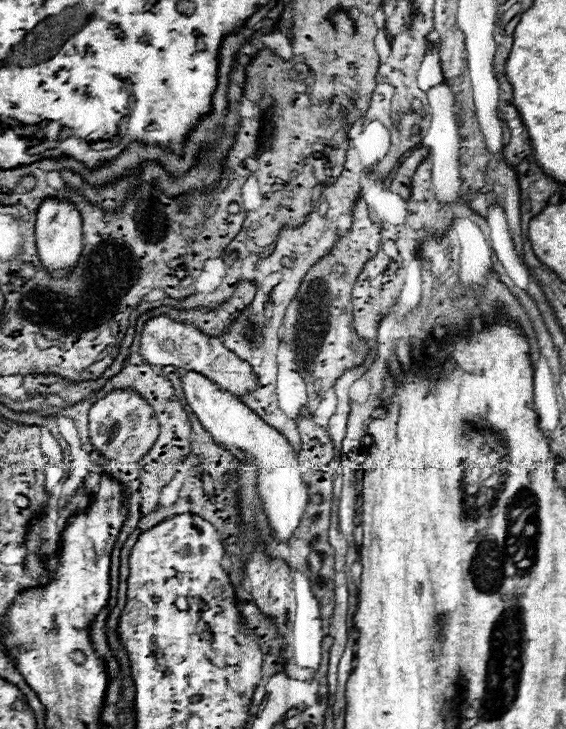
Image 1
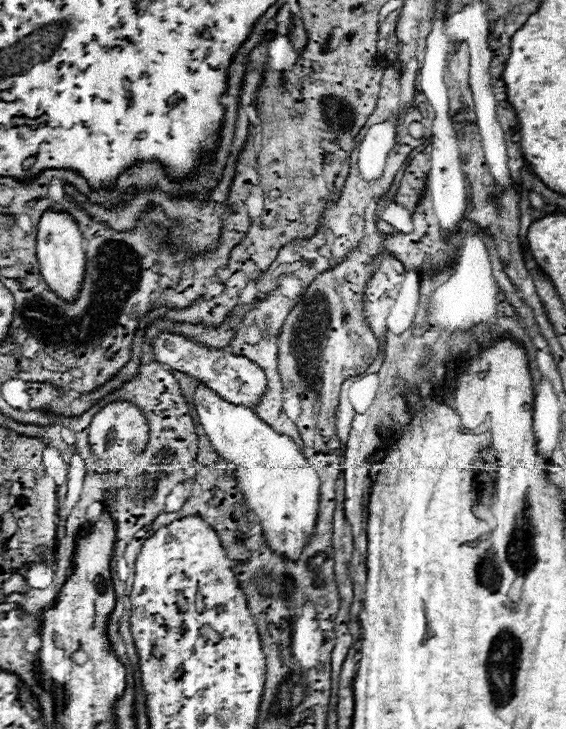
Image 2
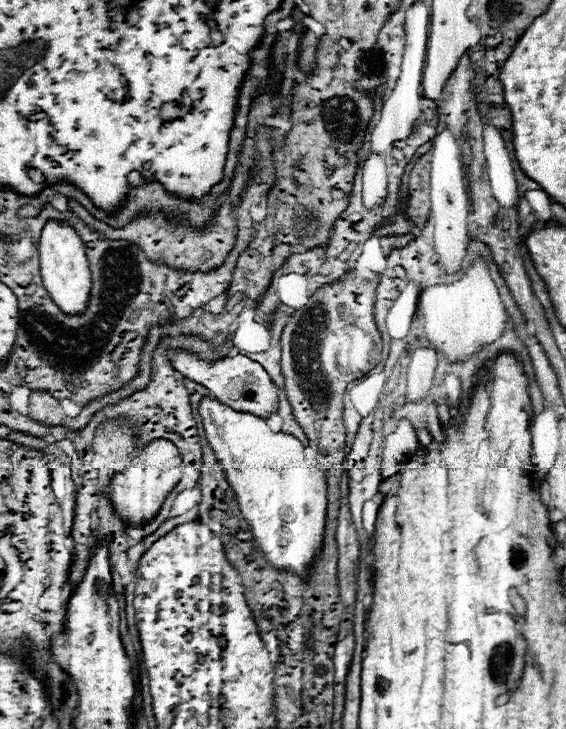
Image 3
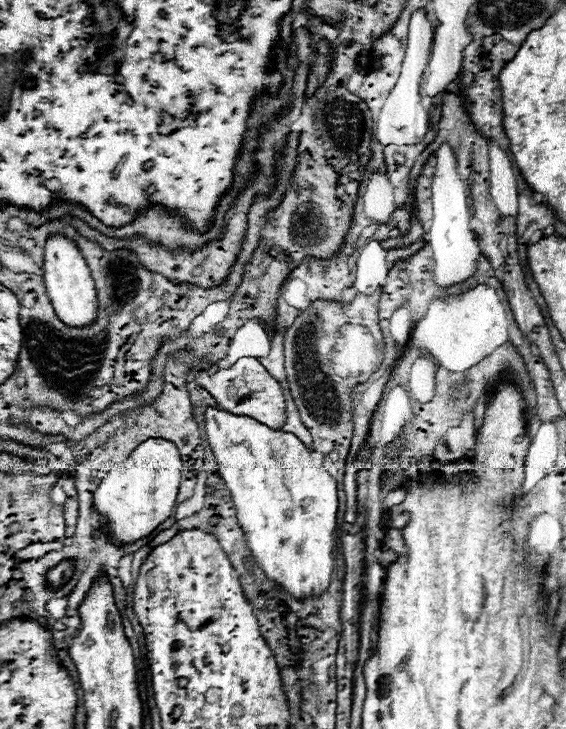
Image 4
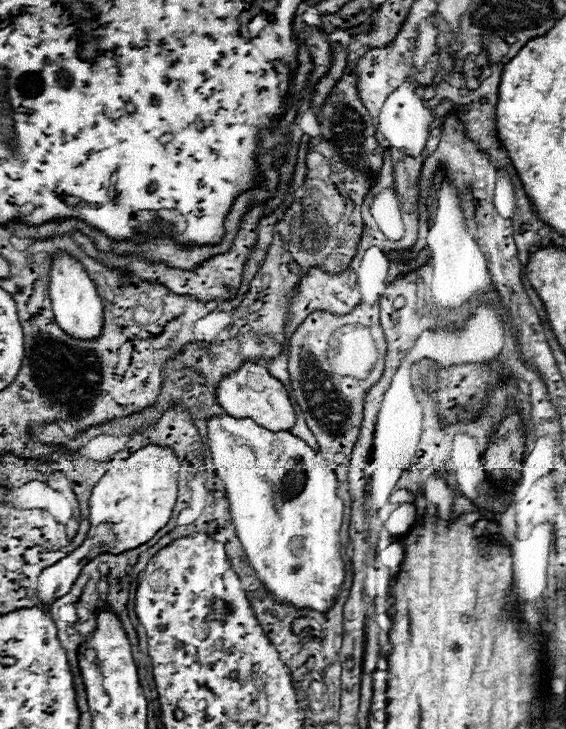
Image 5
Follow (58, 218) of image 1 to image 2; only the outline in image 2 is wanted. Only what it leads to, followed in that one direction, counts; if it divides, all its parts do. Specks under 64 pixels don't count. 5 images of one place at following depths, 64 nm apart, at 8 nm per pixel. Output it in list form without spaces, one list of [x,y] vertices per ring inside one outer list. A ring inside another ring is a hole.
[[[46,210],[40,216],[38,236],[36,236],[36,256],[40,262],[40,274],[46,280],[46,284],[66,300],[72,300],[76,296],[82,276],[84,276],[86,256],[84,256],[82,242],[84,242],[84,238],[82,238],[80,226],[72,214]]]

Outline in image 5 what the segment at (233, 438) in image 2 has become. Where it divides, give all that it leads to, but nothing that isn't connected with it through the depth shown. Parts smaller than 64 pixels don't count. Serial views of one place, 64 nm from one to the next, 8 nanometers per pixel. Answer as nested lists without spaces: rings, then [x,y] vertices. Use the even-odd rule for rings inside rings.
[[[230,414],[208,418],[208,446],[216,474],[222,478],[228,492],[232,520],[236,534],[242,542],[250,566],[258,578],[280,602],[294,604],[298,608],[314,608],[324,612],[344,580],[342,560],[342,516],[344,504],[338,494],[338,480],[334,470],[320,460],[304,440],[290,432],[272,432],[258,426],[250,418],[232,418]]]

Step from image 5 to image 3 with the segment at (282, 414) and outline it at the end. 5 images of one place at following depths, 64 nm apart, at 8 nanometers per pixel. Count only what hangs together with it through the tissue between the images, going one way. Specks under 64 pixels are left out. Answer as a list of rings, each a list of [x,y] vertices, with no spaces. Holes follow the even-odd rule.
[[[168,350],[168,360],[172,362],[172,366],[180,374],[202,384],[204,388],[210,390],[212,396],[216,396],[218,400],[222,400],[222,404],[226,404],[234,410],[242,410],[242,412],[250,412],[254,416],[266,418],[276,408],[278,388],[272,384],[270,376],[266,374],[266,370],[258,362],[254,362],[242,354],[238,354],[234,358],[226,356],[216,362],[208,362],[208,360],[202,360],[194,354],[186,352],[186,350]]]

